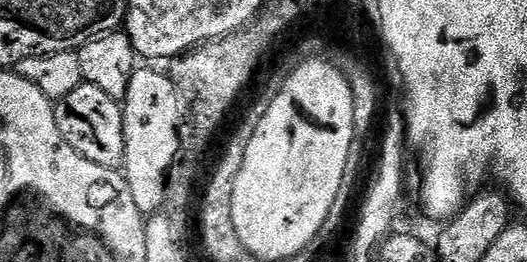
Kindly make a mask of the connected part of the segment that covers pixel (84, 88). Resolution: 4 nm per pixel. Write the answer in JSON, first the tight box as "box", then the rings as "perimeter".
{"box":[54,82,126,169],"perimeter":[[[83,82],[68,97],[54,103],[56,126],[60,133],[76,153],[88,157],[88,161],[96,161],[96,165],[104,165],[115,169],[121,168],[126,162],[126,137],[124,135],[124,117],[122,103],[108,97],[96,85]]]}

